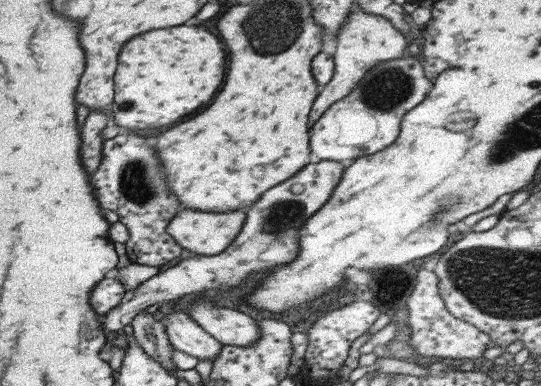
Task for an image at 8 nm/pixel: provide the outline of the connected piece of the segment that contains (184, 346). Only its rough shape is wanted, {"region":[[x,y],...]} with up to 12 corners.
{"region":[[185,313],[163,318],[175,350],[212,362],[223,346]]}

